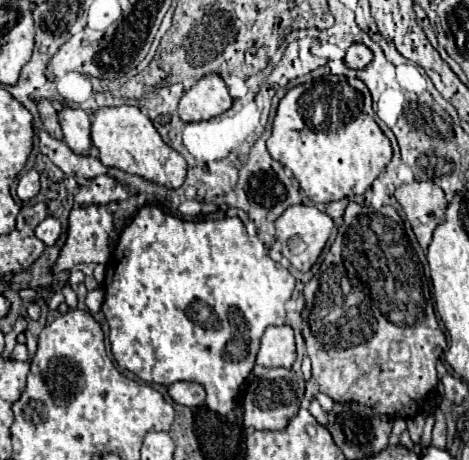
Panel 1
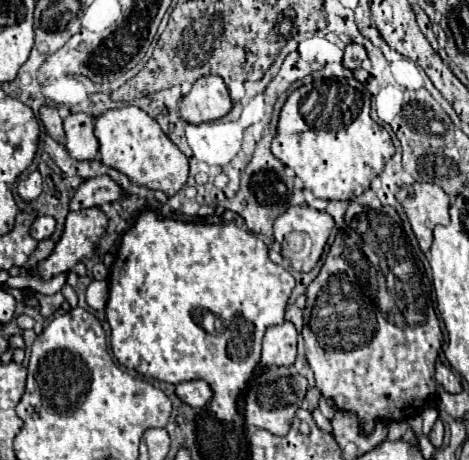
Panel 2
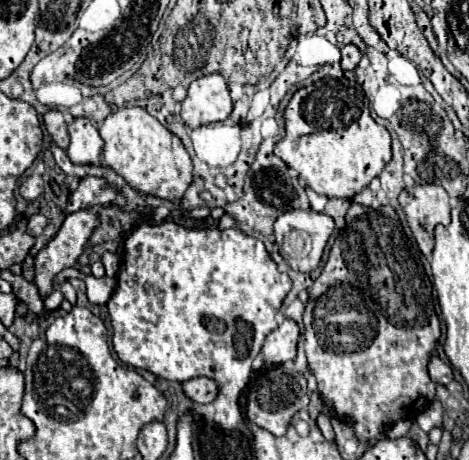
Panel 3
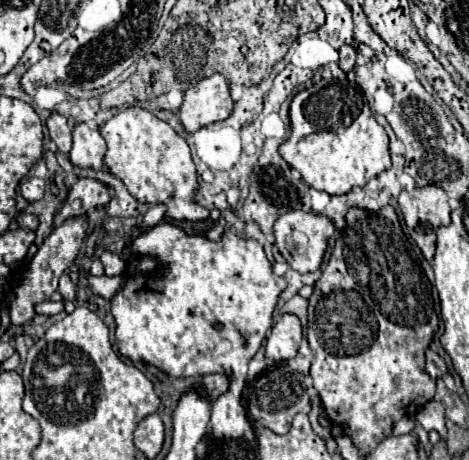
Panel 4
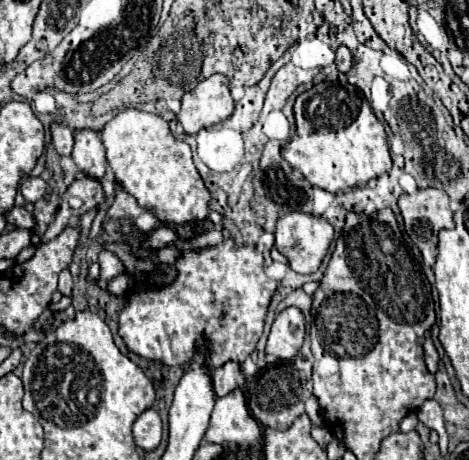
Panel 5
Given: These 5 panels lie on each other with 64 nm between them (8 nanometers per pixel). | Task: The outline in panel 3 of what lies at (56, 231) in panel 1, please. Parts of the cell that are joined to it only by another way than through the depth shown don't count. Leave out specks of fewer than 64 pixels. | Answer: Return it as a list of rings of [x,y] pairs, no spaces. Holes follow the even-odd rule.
[[[32,214],[32,216],[28,216],[26,232],[32,234],[32,236],[38,236],[38,234],[44,230],[46,224],[48,224],[48,218],[46,218],[46,216],[42,216],[42,214]]]

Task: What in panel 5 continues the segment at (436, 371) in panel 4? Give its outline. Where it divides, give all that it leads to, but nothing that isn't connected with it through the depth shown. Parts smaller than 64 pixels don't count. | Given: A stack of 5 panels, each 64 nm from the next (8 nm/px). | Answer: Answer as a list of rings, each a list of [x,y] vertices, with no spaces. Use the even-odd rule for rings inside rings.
[[[426,336],[424,338],[424,344],[422,344],[422,348],[424,348],[424,358],[426,358],[426,366],[428,366],[428,370],[434,374],[436,370],[438,370],[438,352],[436,352],[436,348],[434,348],[434,344],[432,344],[432,338],[430,336]]]

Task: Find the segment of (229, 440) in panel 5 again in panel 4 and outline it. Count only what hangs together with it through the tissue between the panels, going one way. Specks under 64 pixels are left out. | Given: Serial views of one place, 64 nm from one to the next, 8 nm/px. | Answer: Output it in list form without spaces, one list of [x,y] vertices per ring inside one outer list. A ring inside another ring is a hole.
[[[160,222],[158,226],[142,232],[134,242],[132,242],[132,250],[142,254],[142,256],[148,256],[148,254],[154,254],[160,262],[162,262],[162,274],[160,276],[144,276],[144,274],[134,274],[134,276],[126,276],[126,282],[122,286],[122,290],[112,298],[112,314],[114,314],[114,320],[116,320],[116,338],[118,338],[118,346],[120,346],[120,354],[122,356],[128,356],[130,360],[134,362],[146,362],[146,364],[154,364],[156,368],[160,368],[162,372],[170,374],[170,376],[184,376],[184,378],[194,378],[194,376],[206,376],[206,374],[214,374],[214,372],[224,372],[230,376],[230,388],[226,394],[222,394],[216,402],[214,402],[214,412],[212,412],[212,418],[210,418],[210,434],[212,438],[232,438],[232,440],[238,440],[238,438],[244,438],[244,434],[248,430],[252,430],[252,424],[246,416],[246,410],[242,406],[242,390],[244,390],[244,380],[246,380],[246,372],[248,372],[248,362],[250,358],[258,352],[262,340],[266,338],[266,332],[272,328],[272,312],[274,312],[274,306],[278,302],[278,296],[280,292],[286,288],[286,280],[284,278],[278,278],[272,274],[272,266],[262,250],[262,246],[256,242],[256,240],[250,240],[250,238],[238,238],[234,232],[224,232],[222,240],[218,242],[210,242],[206,240],[204,236],[188,236],[182,228],[174,226],[174,224],[168,224],[168,222]]]

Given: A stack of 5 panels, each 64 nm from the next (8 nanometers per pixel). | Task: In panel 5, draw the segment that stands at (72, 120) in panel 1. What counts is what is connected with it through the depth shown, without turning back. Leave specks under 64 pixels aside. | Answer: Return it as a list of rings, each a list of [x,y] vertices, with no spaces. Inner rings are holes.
[[[80,130],[74,134],[74,138],[76,142],[74,142],[72,158],[76,166],[90,178],[102,180],[106,176],[108,162],[104,156],[104,144],[98,138],[98,134],[92,130]]]

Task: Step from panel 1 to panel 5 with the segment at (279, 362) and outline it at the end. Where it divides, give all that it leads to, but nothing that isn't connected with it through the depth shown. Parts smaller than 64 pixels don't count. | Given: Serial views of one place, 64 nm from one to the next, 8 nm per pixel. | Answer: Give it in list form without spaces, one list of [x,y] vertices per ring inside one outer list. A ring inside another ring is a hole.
[[[288,306],[280,314],[276,314],[268,342],[266,342],[266,354],[272,354],[280,360],[290,360],[298,354],[304,342],[306,332],[306,320],[300,308]]]

